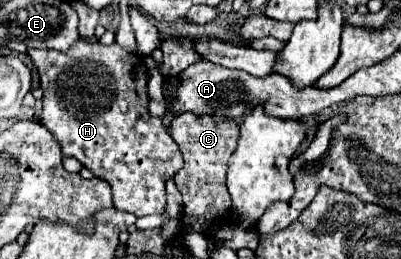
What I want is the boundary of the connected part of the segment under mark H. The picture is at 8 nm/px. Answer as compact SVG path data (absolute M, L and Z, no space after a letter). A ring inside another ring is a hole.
M80 41L80 45L76 45L68 53L60 53L56 49L28 49L28 55L38 67L40 87L44 91L40 123L44 123L46 129L60 143L62 157L78 159L86 169L94 173L94 177L108 181L112 187L112 200L116 209L134 213L136 217L164 213L166 179L168 177L172 179L182 169L184 161L178 145L172 141L162 119L150 117L148 113L148 103L150 103L148 67L144 59L132 55L130 61L130 53L124 51L118 43L106 47L100 43L92 45L84 41ZM74 65L76 65L76 79L58 79Z

